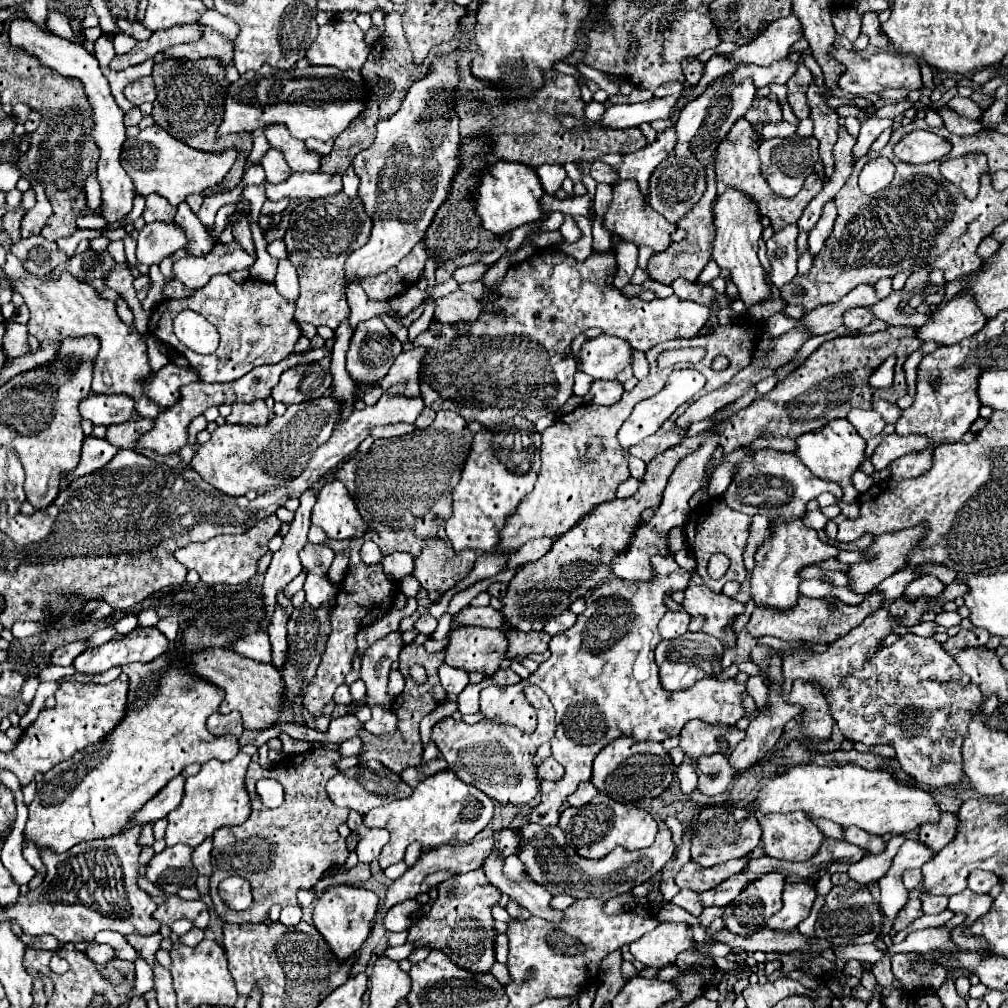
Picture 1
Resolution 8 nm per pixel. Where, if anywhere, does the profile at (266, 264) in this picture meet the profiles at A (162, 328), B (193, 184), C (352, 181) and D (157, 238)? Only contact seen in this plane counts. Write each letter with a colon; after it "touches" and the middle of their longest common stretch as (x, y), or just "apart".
A: touches (261, 280)
B: apart
C: apart
D: apart

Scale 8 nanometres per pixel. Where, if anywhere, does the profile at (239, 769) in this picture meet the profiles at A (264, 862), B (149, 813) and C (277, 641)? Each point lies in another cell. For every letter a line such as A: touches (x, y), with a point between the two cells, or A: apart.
A: touches (250, 803)
B: touches (180, 800)
C: apart

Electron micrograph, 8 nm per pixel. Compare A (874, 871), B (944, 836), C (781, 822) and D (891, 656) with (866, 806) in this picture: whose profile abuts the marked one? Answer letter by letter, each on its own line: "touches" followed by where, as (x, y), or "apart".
A: touches (899, 835)
B: touches (929, 823)
C: touches (782, 812)
D: touches (925, 785)

